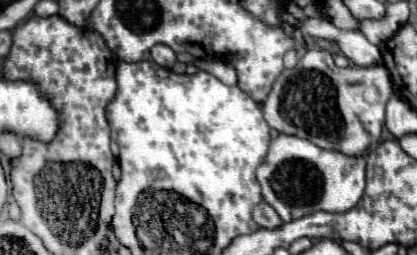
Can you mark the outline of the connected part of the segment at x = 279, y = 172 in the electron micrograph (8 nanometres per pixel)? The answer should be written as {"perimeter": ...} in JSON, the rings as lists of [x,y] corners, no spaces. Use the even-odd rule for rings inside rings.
{"perimeter":[[[281,133],[271,139],[269,153],[257,169],[257,181],[263,189],[263,199],[285,223],[317,211],[343,213],[353,209],[365,191],[365,159],[325,151],[307,139]]]}

